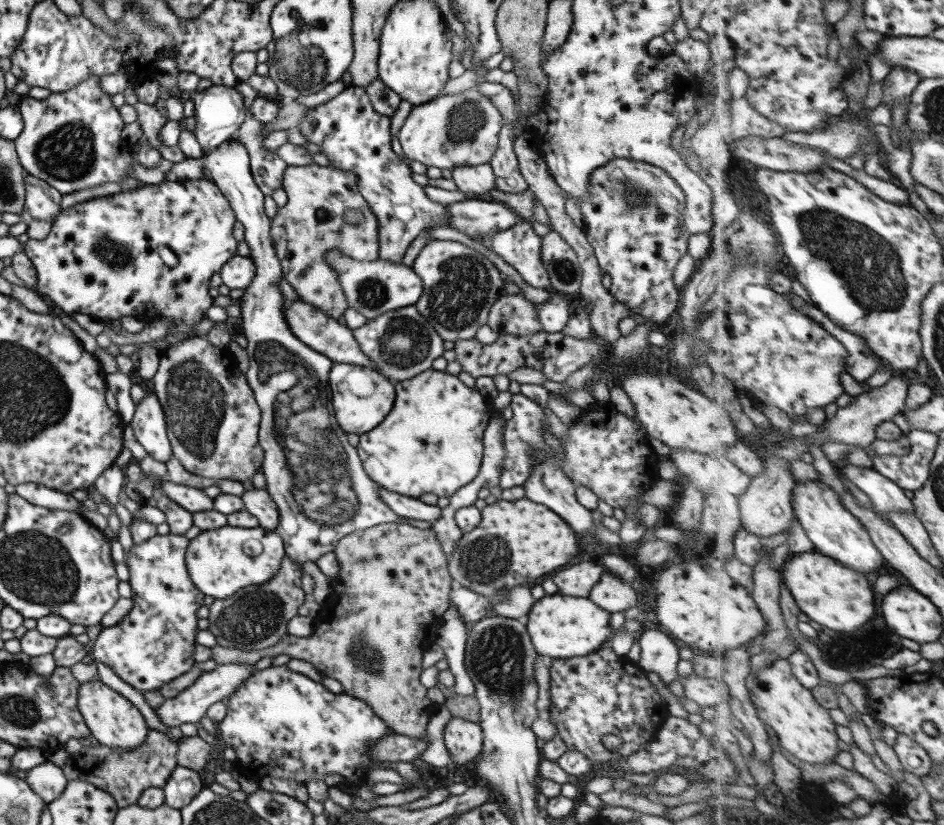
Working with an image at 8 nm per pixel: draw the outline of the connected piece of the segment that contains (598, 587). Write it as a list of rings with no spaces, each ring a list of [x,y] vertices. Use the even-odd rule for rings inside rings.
[[[604,572],[600,580],[592,587],[588,598],[608,610],[612,615],[618,611],[625,611],[638,606],[638,593],[632,589],[630,583],[616,577],[610,572]]]

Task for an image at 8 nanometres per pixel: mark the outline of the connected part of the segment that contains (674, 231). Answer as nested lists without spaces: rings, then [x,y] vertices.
[[[613,158],[605,166],[596,168],[589,178],[587,200],[580,204],[580,213],[584,220],[584,228],[582,229],[585,231],[588,242],[592,245],[599,268],[612,279],[612,287],[609,289],[609,293],[617,300],[618,304],[626,305],[630,313],[641,314],[646,320],[652,320],[657,323],[665,322],[680,304],[680,290],[673,284],[673,275],[678,261],[687,253],[688,241],[691,235],[690,231],[684,227],[685,207],[686,197],[682,188],[662,168],[652,166],[648,162],[637,162],[629,158]]]

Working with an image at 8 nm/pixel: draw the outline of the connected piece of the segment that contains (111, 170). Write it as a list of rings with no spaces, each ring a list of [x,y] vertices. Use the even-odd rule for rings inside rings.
[[[104,75],[88,76],[78,86],[66,92],[51,93],[44,100],[28,97],[18,104],[24,128],[13,140],[20,165],[30,176],[36,176],[50,184],[62,196],[108,182],[121,182],[127,178],[130,166],[136,162],[134,154],[120,154],[122,120],[120,110],[113,105],[112,96],[100,88]]]

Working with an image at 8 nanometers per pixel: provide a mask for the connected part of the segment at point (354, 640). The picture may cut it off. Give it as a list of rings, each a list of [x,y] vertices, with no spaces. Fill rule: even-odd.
[[[388,522],[388,524],[378,524],[378,526],[371,526],[370,528],[356,530],[347,534],[338,540],[334,554],[336,554],[336,559],[340,567],[339,574],[336,578],[332,578],[332,582],[330,582],[330,585],[332,585],[331,595],[321,604],[318,616],[315,618],[314,632],[310,636],[296,637],[287,633],[274,647],[257,651],[256,653],[243,652],[237,649],[228,649],[215,645],[211,649],[211,660],[214,660],[218,665],[237,664],[238,662],[242,662],[243,664],[256,664],[262,658],[272,655],[275,657],[278,655],[290,655],[291,659],[304,660],[305,662],[311,663],[317,670],[322,671],[325,677],[336,680],[344,688],[345,694],[353,698],[358,698],[368,705],[369,708],[372,708],[374,714],[376,714],[378,718],[382,718],[385,722],[385,726],[388,726],[392,732],[410,738],[422,738],[424,734],[427,734],[428,721],[430,721],[430,717],[436,712],[438,706],[428,700],[426,697],[427,689],[420,683],[420,673],[423,671],[421,665],[423,664],[425,651],[435,643],[438,628],[442,624],[443,615],[450,605],[449,596],[453,586],[452,578],[448,572],[446,554],[444,554],[444,549],[442,549],[442,545],[440,545],[440,541],[438,541],[438,535],[436,535],[432,528],[420,529],[404,522]]]

